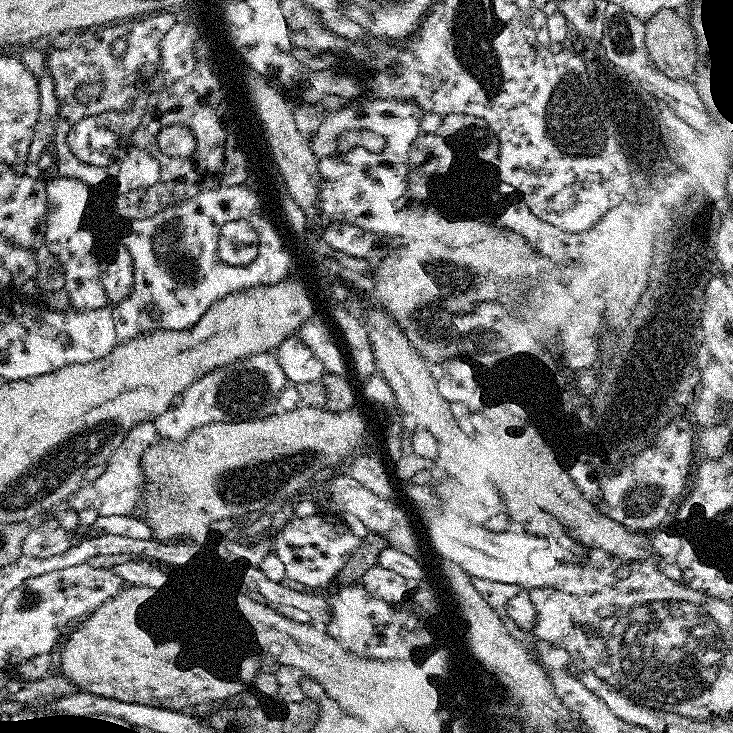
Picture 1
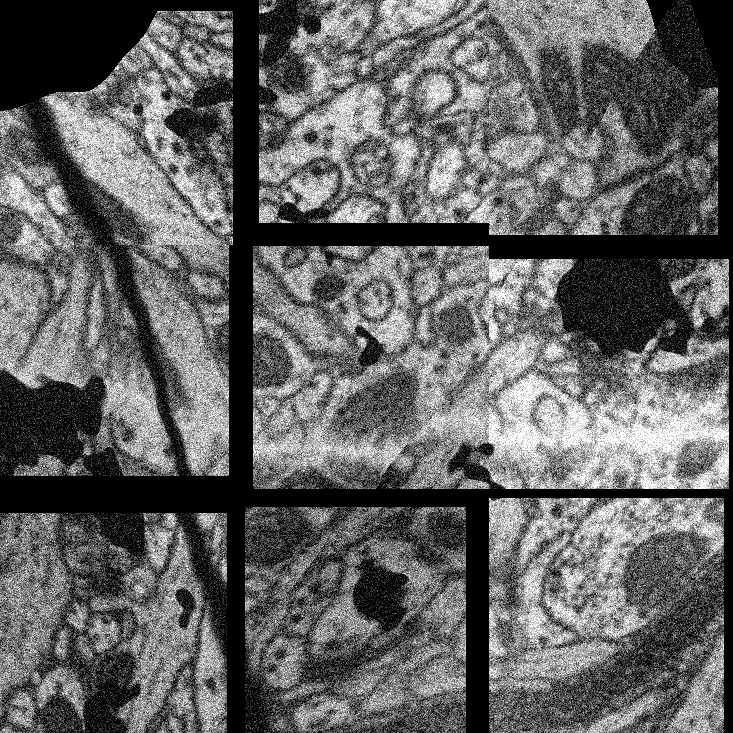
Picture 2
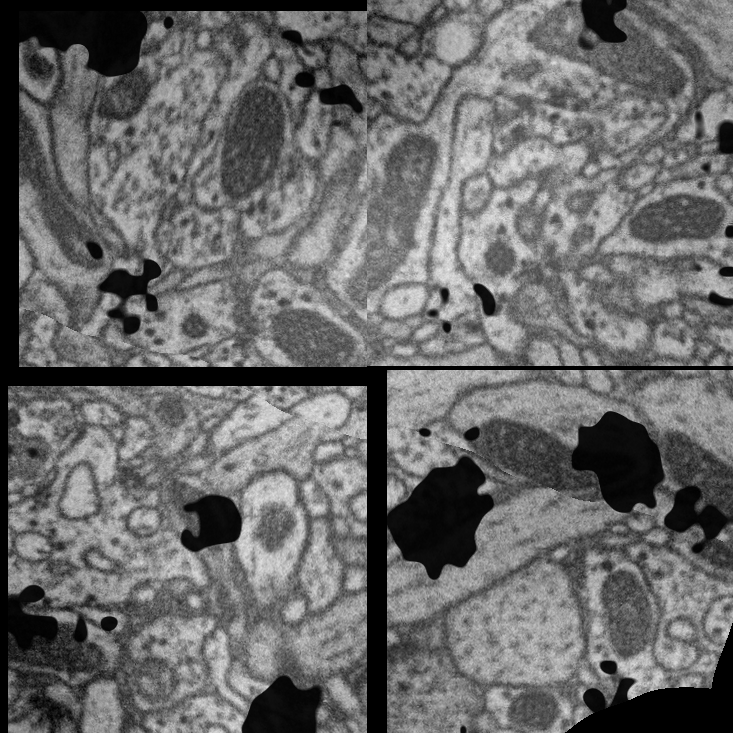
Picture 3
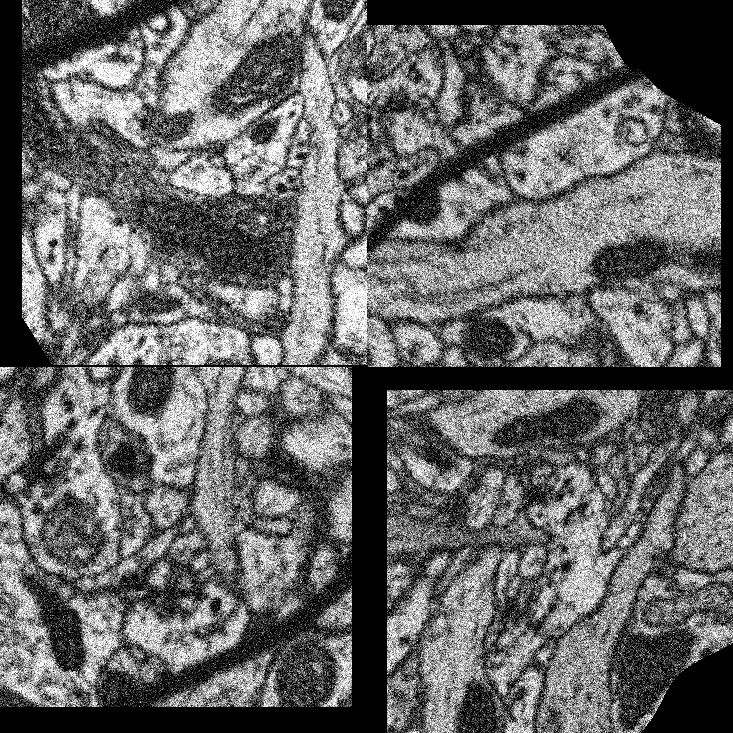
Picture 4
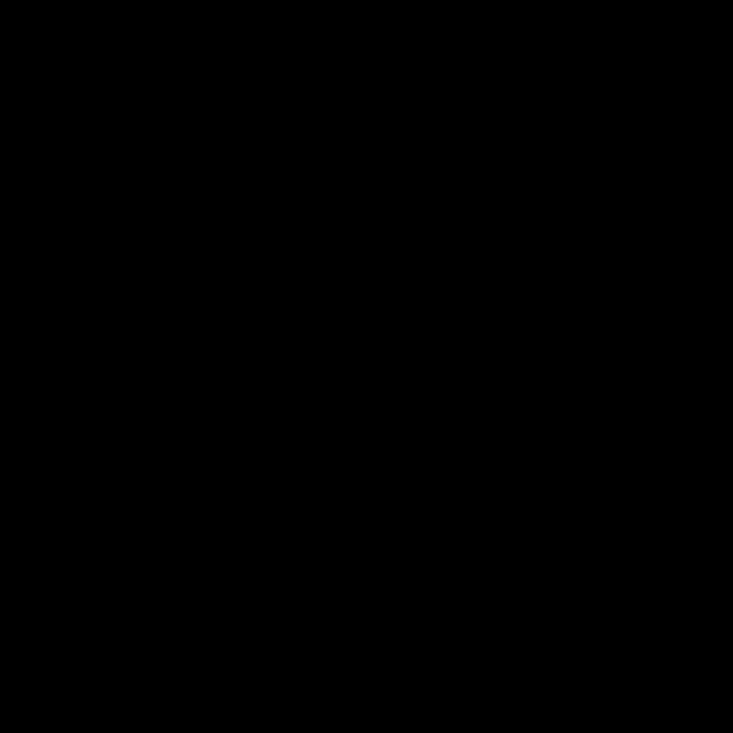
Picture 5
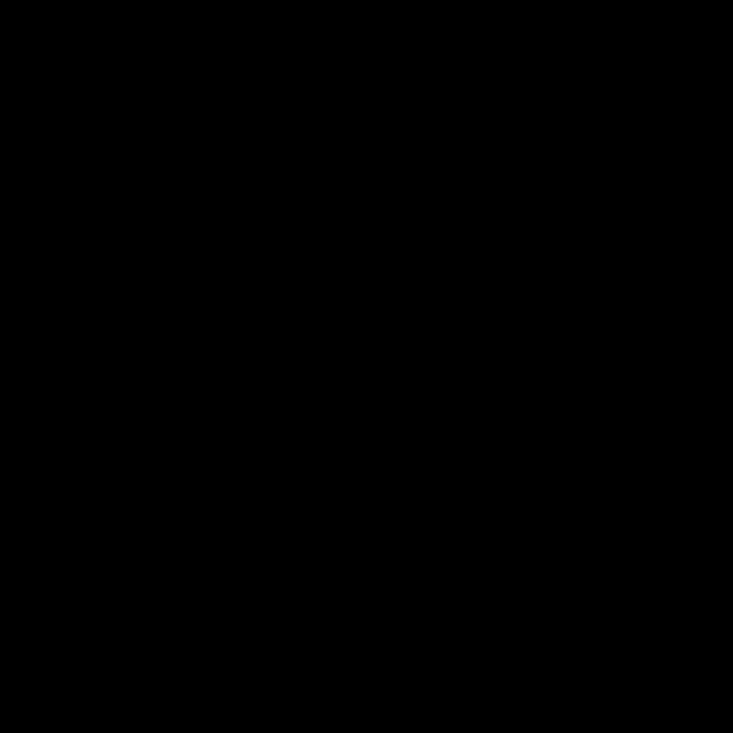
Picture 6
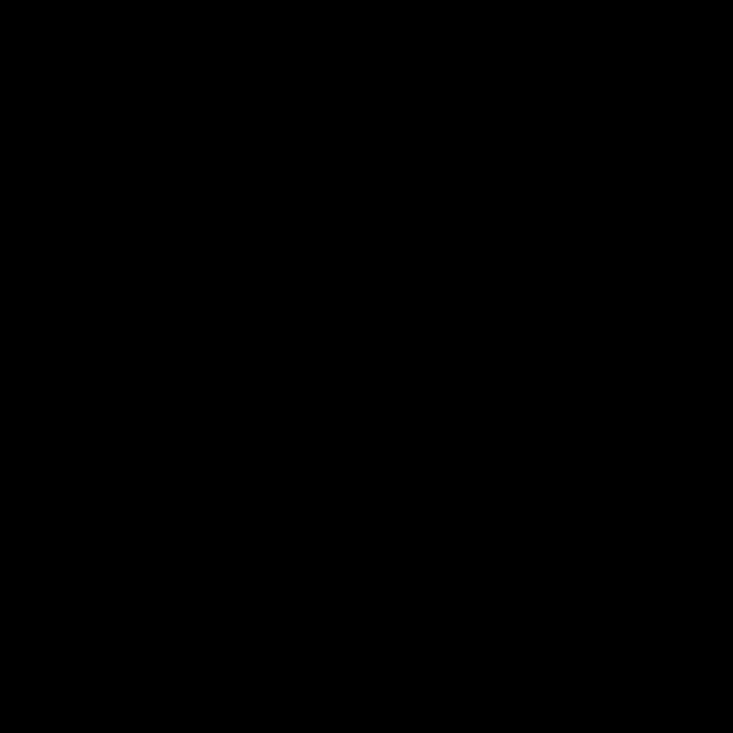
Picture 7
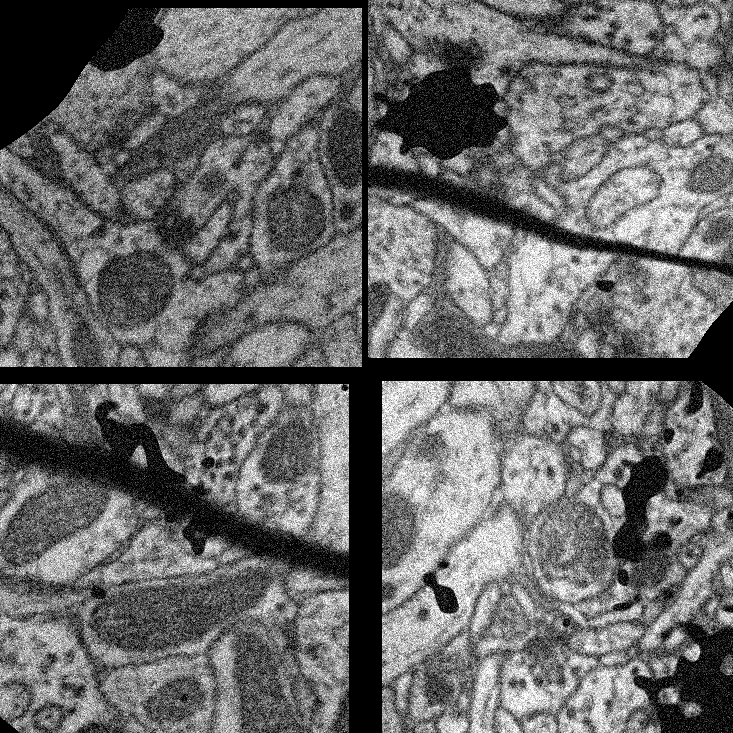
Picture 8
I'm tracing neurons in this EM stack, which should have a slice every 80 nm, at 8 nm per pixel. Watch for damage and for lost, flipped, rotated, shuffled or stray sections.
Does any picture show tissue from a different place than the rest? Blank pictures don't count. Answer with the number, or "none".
none

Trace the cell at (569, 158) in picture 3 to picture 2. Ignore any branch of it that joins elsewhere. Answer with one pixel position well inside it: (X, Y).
(444, 173)

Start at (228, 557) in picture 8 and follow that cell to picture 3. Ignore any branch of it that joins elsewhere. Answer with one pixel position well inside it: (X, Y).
(146, 118)

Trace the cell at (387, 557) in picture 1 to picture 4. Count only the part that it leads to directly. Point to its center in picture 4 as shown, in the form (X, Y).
(508, 566)

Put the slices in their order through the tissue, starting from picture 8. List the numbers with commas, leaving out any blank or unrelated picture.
8, 3, 2, 1, 4

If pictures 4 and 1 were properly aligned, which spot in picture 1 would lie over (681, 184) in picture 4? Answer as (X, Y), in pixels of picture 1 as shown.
(10, 420)

